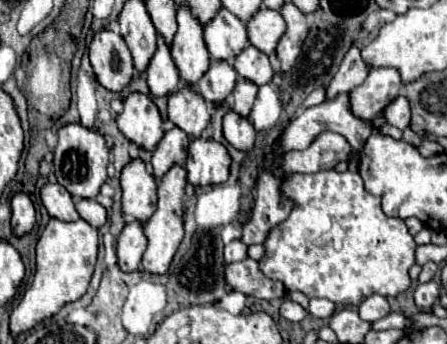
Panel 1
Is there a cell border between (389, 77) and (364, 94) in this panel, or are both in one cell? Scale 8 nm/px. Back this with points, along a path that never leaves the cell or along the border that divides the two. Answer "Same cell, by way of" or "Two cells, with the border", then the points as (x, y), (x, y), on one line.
Same cell, by way of (372, 86)

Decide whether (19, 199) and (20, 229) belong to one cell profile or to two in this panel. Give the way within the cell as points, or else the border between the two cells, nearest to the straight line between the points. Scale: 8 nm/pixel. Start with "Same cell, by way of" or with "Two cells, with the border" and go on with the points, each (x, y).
Same cell, by way of (21, 219), (21, 228)

